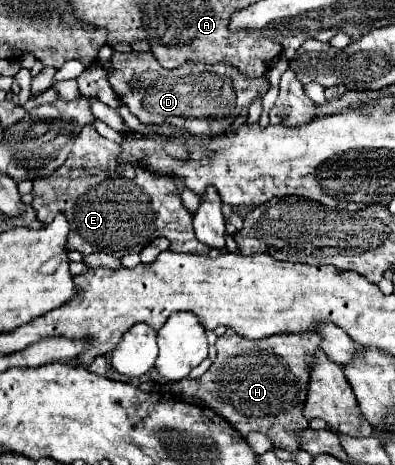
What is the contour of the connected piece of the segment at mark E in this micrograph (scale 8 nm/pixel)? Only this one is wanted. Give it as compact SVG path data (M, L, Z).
M105 145L105 151L101 147L97 149L85 149L79 153L71 153L65 165L61 165L51 177L33 181L33 203L31 207L37 211L37 219L43 225L49 225L51 219L55 219L57 213L65 213L69 221L69 237L67 237L67 249L79 251L83 255L103 251L113 257L121 257L127 253L139 253L145 245L149 245L155 237L167 237L171 241L171 251L175 253L197 253L207 255L209 247L193 235L191 225L191 213L181 203L181 195L177 191L173 177L159 177L141 167L121 165L115 161L117 147L109 149Z

